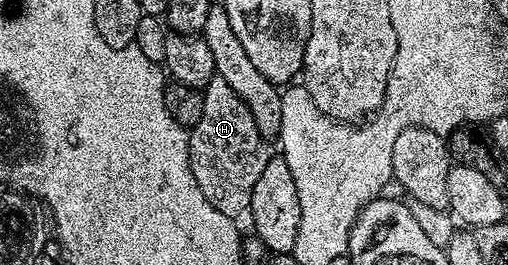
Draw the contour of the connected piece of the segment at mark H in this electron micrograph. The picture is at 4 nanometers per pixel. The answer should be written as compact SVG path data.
M214 75L209 85L202 87L201 94L201 121L190 128L187 136L189 165L209 205L221 213L239 217L242 211L244 214L250 208L253 185L257 185L267 164L268 140L257 129L257 121L253 121L249 105L233 93L233 88L220 75Z

